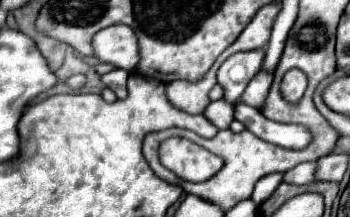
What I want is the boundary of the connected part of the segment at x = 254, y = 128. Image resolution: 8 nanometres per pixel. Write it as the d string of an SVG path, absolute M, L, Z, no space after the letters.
M242 102L234 106L234 118L238 122L242 122L246 126L246 130L250 130L254 136L258 136L266 142L278 144L282 148L300 150L312 140L312 134L304 126L272 122L272 120L264 118L260 114L260 110L256 110L252 106L246 106Z

